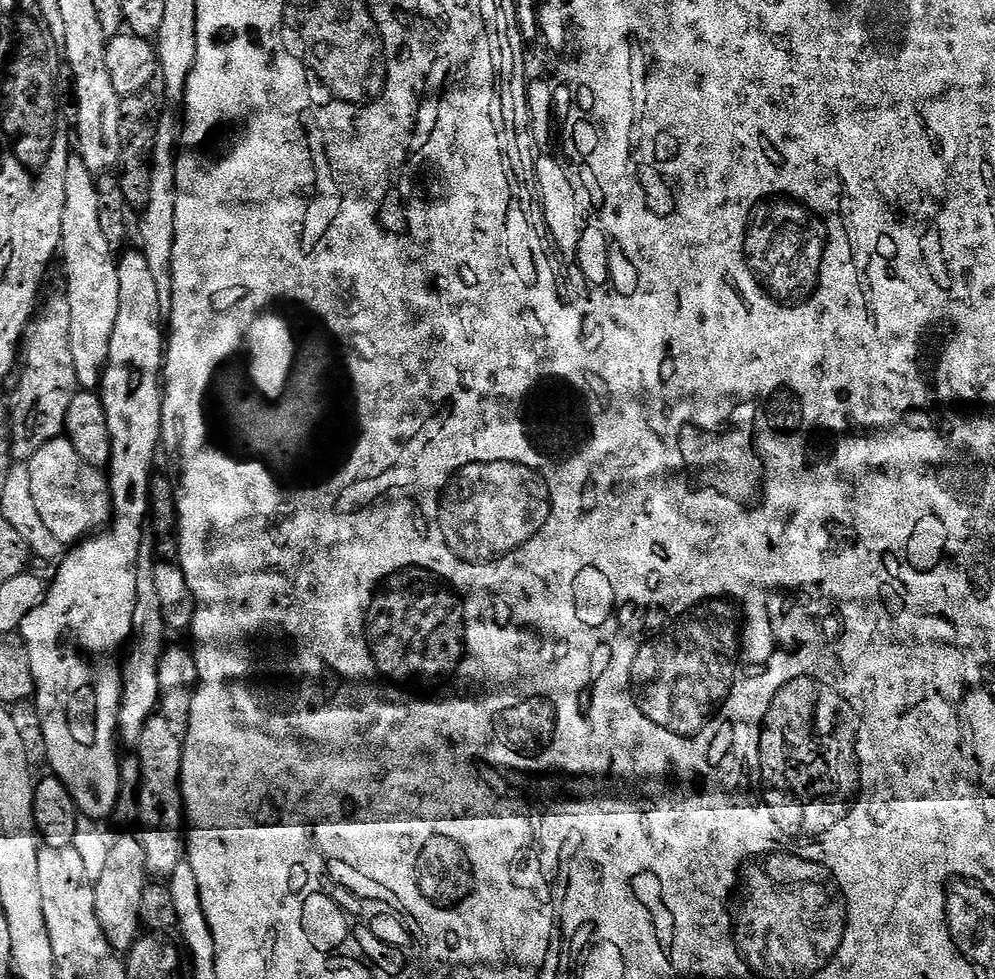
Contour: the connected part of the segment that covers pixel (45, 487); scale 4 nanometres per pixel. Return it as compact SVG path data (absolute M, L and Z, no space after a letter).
M66 438L51 440L27 461L30 491L42 522L65 546L75 546L101 531L111 521L112 492L101 469L84 462Z

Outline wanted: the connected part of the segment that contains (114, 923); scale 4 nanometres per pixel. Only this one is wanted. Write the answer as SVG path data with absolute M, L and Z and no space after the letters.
M139 835L120 836L117 840L115 837L108 846L106 867L94 882L98 922L104 927L106 938L112 942L113 948L120 950L125 947L124 939L127 938L128 932L132 938L141 935L142 890L148 883L150 877L146 866L146 850L142 848Z

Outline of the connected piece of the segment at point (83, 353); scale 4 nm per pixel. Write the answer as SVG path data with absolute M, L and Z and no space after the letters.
M78 154L69 155L65 172L65 206L62 210L62 238L59 259L64 259L64 284L70 302L70 351L74 353L74 370L78 374L78 385L84 390L96 390L100 386L100 373L108 358L110 334L118 314L118 263L117 253L102 235L102 225L98 223L98 190L94 173Z

